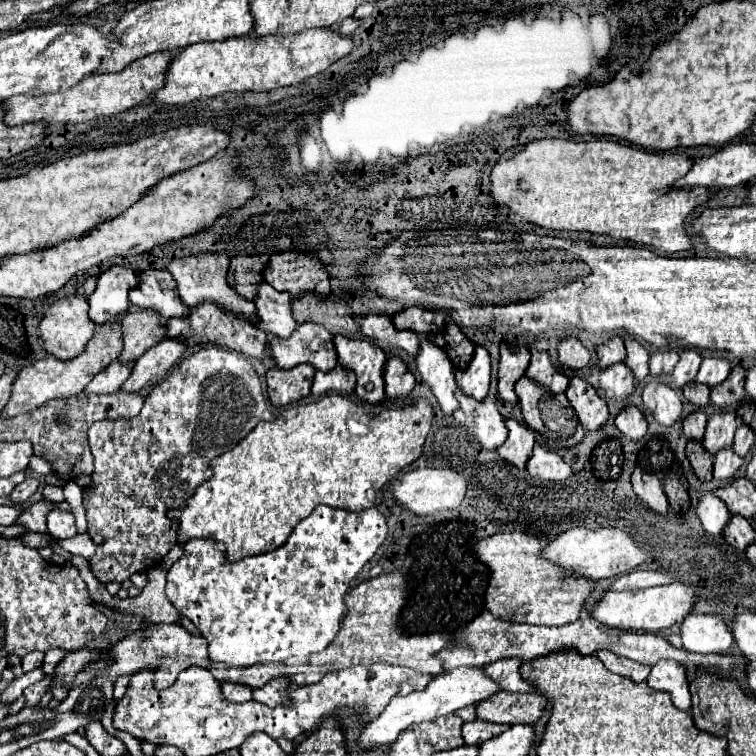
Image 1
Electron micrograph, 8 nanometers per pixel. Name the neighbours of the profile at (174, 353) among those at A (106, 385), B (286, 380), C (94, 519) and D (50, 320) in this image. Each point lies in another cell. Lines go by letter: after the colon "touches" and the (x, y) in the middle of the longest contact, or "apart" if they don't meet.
A: touches (128, 376)
B: apart
C: touches (166, 376)
D: apart

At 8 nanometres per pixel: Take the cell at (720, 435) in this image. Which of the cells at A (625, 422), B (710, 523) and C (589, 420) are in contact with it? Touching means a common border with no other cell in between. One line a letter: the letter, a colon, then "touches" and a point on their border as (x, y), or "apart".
A: apart
B: apart
C: apart

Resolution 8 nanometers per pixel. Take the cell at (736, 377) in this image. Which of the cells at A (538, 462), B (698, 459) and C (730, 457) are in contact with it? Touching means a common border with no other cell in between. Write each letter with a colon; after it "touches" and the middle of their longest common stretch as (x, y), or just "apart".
A: apart
B: apart
C: apart

